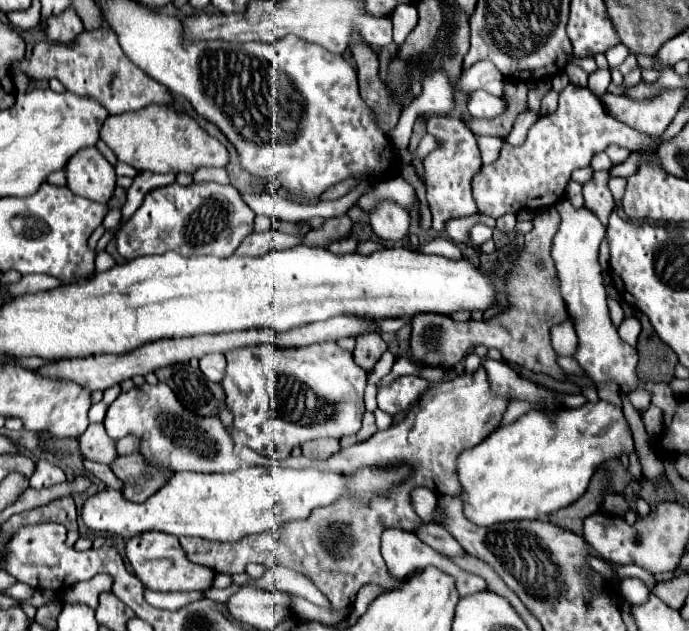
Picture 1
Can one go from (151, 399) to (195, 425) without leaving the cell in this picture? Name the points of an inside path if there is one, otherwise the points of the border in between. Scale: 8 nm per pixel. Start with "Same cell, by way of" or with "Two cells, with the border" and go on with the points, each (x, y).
Same cell, by way of (189, 426)

